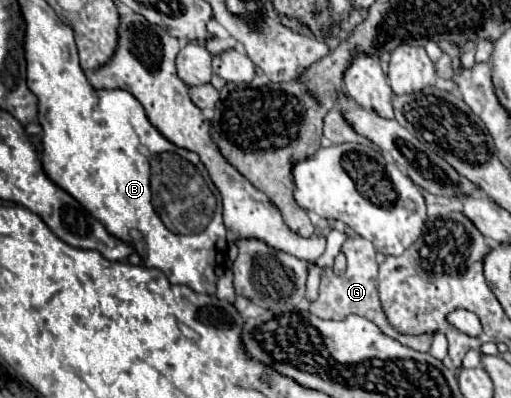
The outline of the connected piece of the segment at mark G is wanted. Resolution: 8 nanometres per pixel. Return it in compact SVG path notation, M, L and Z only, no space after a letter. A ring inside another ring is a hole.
M351 236L345 244L343 244L343 252L347 256L347 270L343 276L333 274L331 268L323 268L321 270L321 292L319 298L315 302L311 302L309 312L323 318L323 320L345 320L349 314L357 314L363 316L367 320L371 320L373 324L377 324L381 328L383 334L399 340L401 344L419 350L419 352L427 352L431 348L433 342L433 334L403 334L395 328L391 328L383 308L381 308L381 300L379 300L379 292L377 292L377 262L375 262L375 248L369 240L363 240L361 236Z

